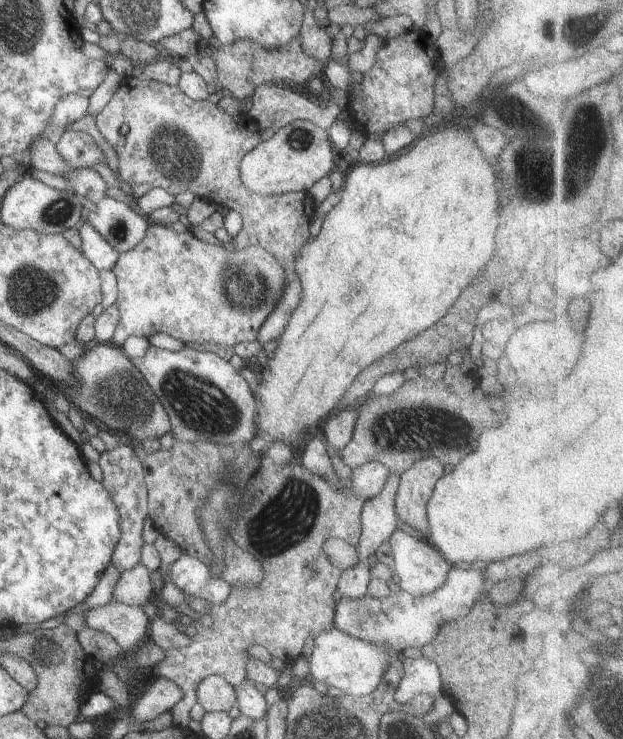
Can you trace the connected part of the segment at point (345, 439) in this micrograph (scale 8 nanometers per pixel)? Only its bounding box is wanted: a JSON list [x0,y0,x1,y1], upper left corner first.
[324,406,359,452]

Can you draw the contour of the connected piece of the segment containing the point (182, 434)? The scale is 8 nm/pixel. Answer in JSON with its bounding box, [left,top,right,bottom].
[131,345,258,446]

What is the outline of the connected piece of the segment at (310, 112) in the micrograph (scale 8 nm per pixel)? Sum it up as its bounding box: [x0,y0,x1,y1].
[246,83,343,131]

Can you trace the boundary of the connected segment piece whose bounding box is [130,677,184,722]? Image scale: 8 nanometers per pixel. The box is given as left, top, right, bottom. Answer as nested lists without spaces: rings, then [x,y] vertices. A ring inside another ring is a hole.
[[[159,677],[152,686],[136,701],[132,700],[132,718],[146,722],[158,717],[163,712],[171,712],[171,708],[182,700],[184,691],[169,678]]]

